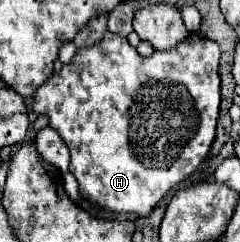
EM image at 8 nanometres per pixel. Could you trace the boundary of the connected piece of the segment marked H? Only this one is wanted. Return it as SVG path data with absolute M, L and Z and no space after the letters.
M105 31L103 39L87 49L81 49L75 53L75 57L71 59L71 63L65 63L63 69L59 73L53 73L53 77L49 77L49 81L43 83L43 87L39 87L39 91L35 91L33 95L33 113L35 115L45 115L49 119L49 127L55 129L61 139L67 143L69 151L71 151L71 167L69 171L75 175L77 183L79 183L79 191L81 195L103 207L109 211L117 211L117 213L135 213L139 217L147 217L153 207L179 183L183 181L187 175L191 175L209 155L211 143L215 139L215 127L217 127L217 115L219 115L219 103L221 103L221 95L219 95L219 45L211 39L201 37L199 33L193 33L189 37L185 37L179 45L175 45L175 49L167 49L167 51L155 51L151 57L143 57L137 53L135 47L129 45L127 37L121 37L117 33Z

